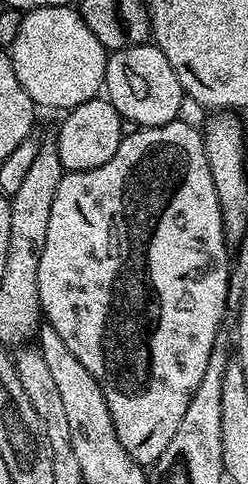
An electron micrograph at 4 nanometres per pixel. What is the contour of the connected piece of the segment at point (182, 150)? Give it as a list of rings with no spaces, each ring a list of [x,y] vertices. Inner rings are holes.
[[[177,119],[165,125],[140,127],[132,132],[121,137],[118,151],[114,151],[114,159],[110,159],[110,163],[102,163],[102,167],[94,167],[90,171],[65,172],[62,183],[58,183],[58,195],[54,195],[54,207],[50,207],[50,223],[46,227],[46,247],[42,251],[42,259],[38,263],[38,299],[40,300],[40,312],[43,320],[52,325],[54,331],[58,331],[58,335],[62,335],[66,347],[70,347],[70,351],[74,351],[74,355],[78,355],[78,363],[82,363],[82,367],[86,367],[86,371],[90,371],[90,375],[94,375],[94,379],[102,387],[102,395],[106,395],[108,410],[114,419],[114,431],[118,431],[118,439],[122,443],[122,447],[126,447],[128,454],[139,465],[151,467],[156,464],[157,459],[162,455],[162,451],[166,451],[170,439],[174,439],[174,431],[178,431],[178,423],[182,423],[182,415],[186,415],[186,407],[190,407],[190,399],[194,395],[194,391],[198,391],[198,383],[202,383],[202,375],[206,375],[206,359],[210,359],[210,347],[214,347],[216,332],[225,324],[224,317],[226,318],[228,308],[230,242],[224,236],[222,207],[218,203],[218,191],[214,187],[214,175],[210,175],[210,163],[206,159],[206,147],[201,130],[199,128],[196,130],[194,126],[187,125],[184,119]]]

